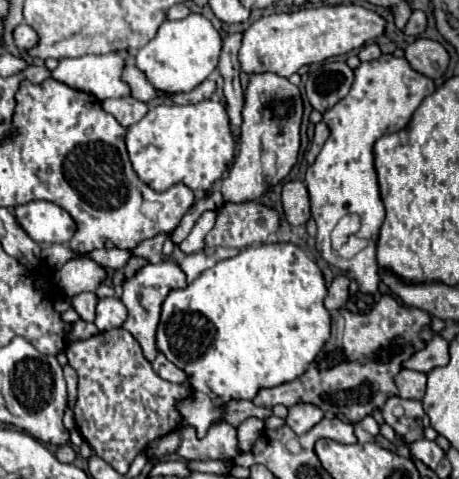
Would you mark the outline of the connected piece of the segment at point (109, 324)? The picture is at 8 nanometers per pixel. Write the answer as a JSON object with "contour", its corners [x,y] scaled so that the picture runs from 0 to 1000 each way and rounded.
{"contour":[[[222,622],[209,639],[209,681],[214,689],[261,685],[275,668],[275,639],[257,622]]]}

